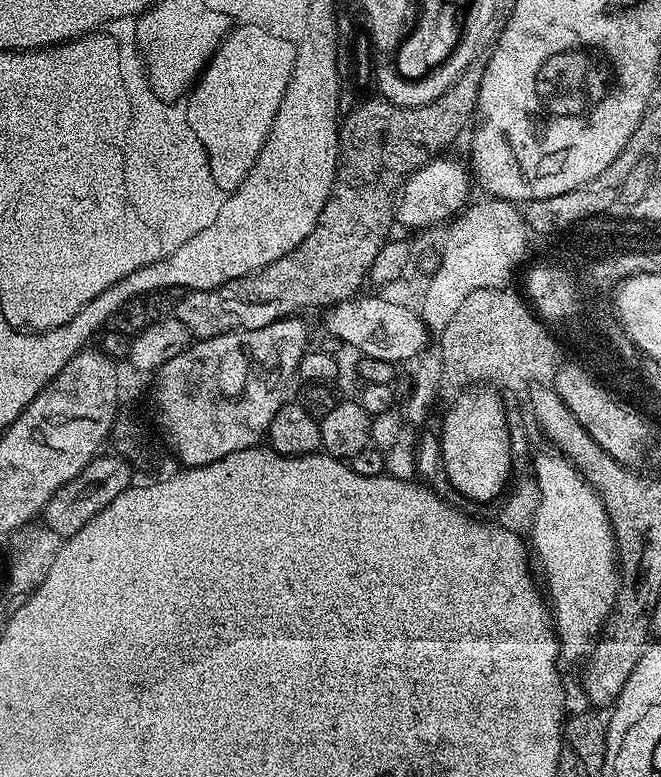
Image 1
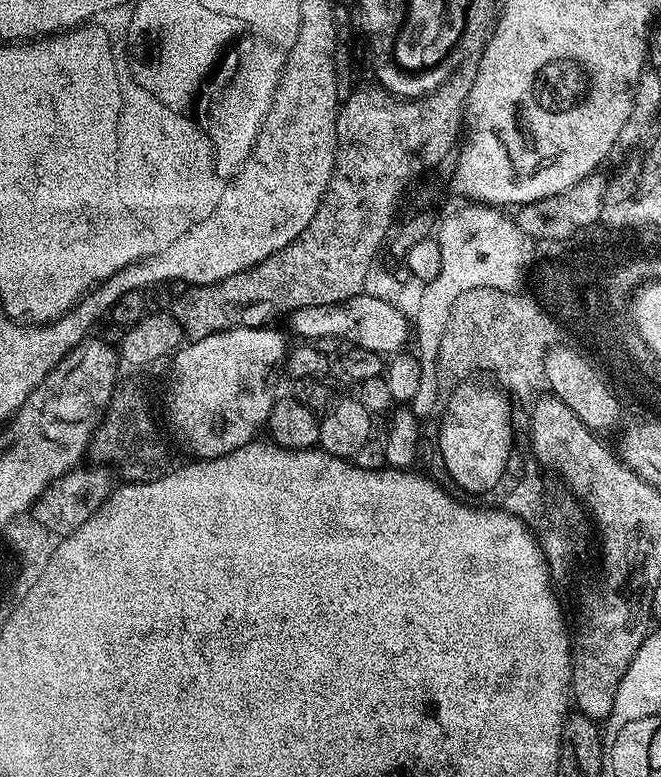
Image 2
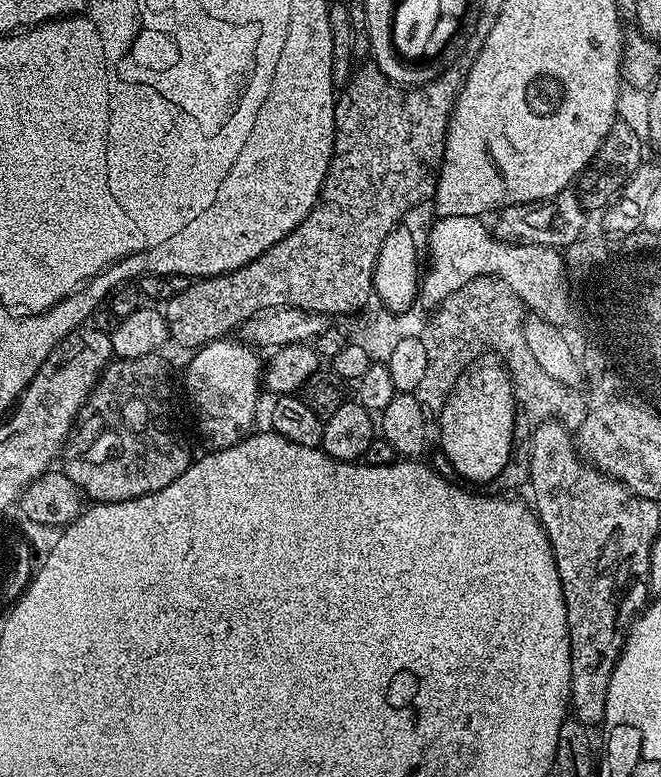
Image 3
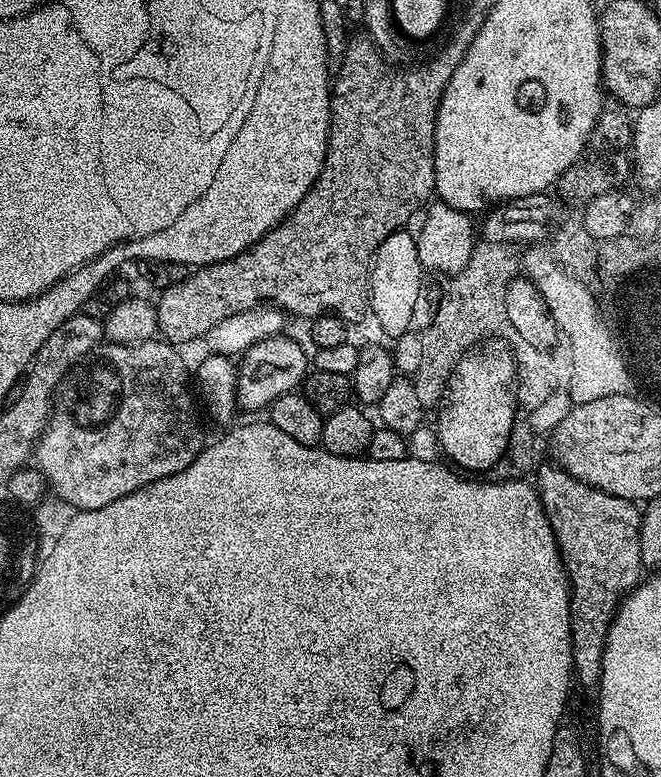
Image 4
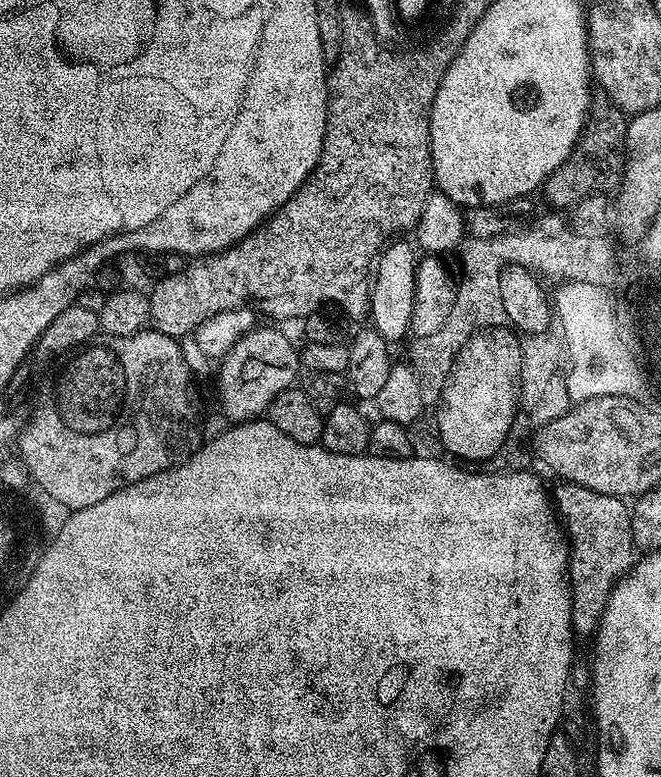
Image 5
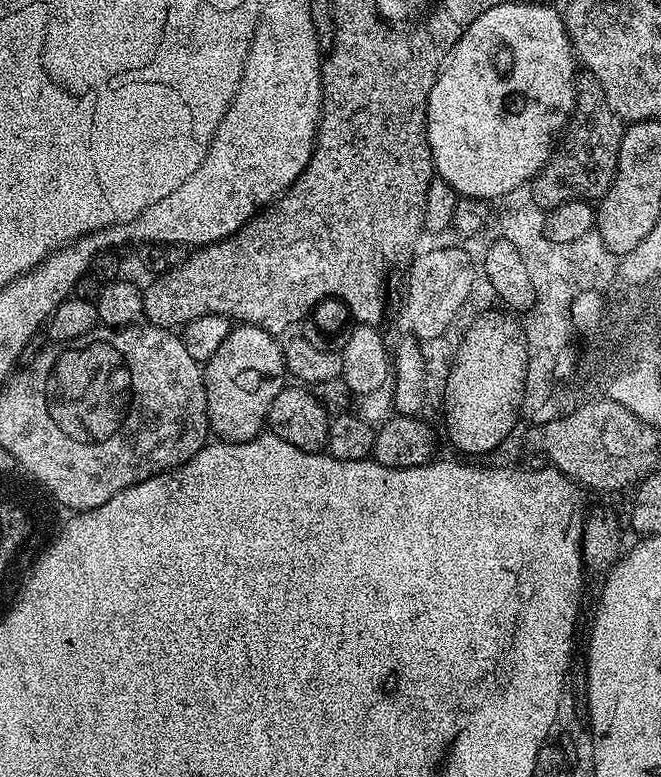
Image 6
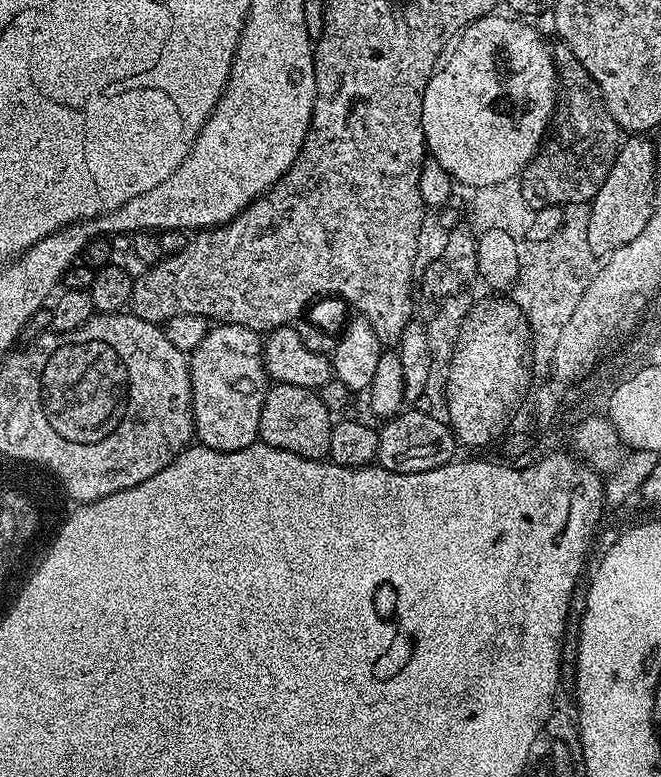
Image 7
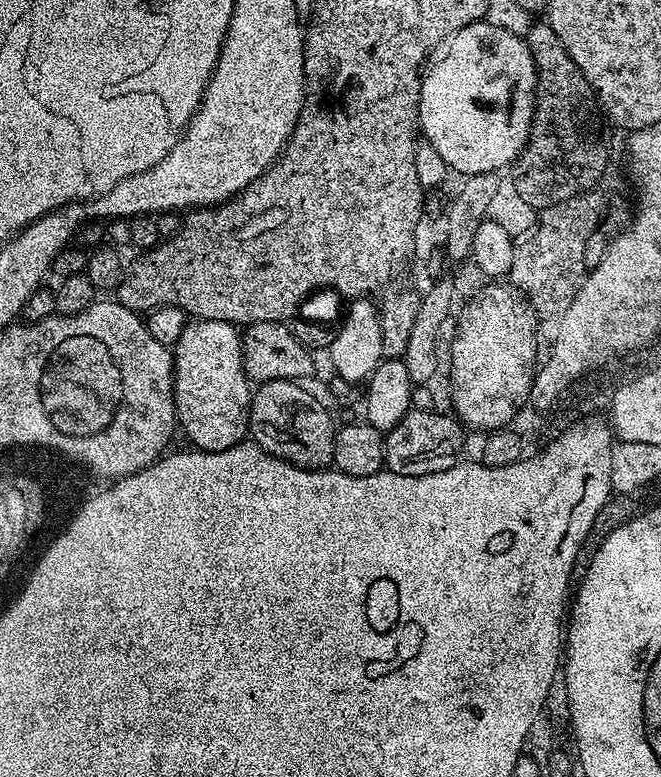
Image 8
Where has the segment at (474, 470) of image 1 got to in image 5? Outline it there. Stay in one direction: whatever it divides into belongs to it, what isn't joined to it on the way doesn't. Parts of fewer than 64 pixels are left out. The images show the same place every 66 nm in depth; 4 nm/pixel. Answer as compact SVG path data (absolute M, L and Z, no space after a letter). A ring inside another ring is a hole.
M488 332L484 338L469 337L466 342L456 355L458 362L445 397L438 440L444 443L443 451L448 456L461 452L476 457L500 444L508 432L512 404L516 404L511 393L511 379L518 371L518 354L516 341L508 337L508 332Z

